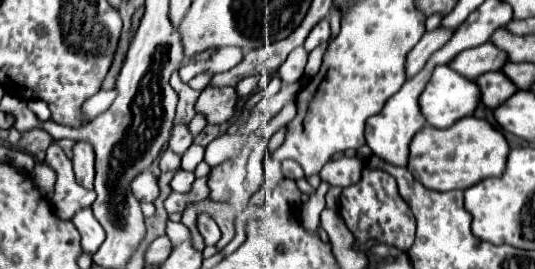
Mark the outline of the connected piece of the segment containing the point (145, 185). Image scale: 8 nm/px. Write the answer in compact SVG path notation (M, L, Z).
M142 172L130 182L130 192L140 202L154 202L158 196L158 180L150 172Z

